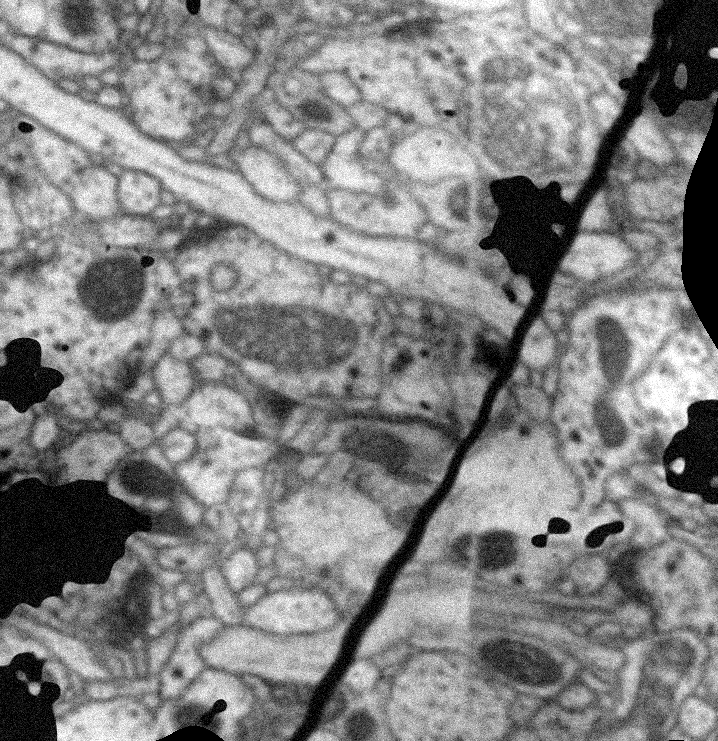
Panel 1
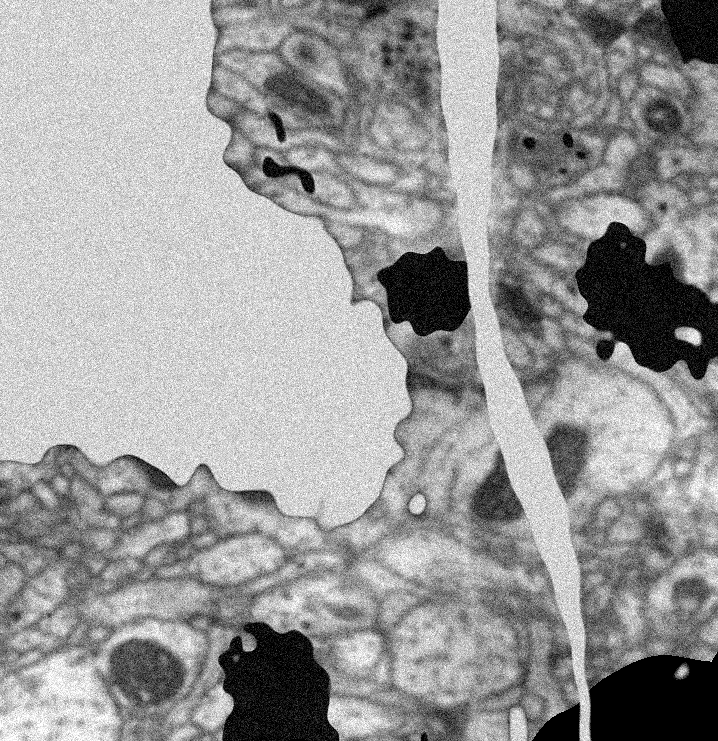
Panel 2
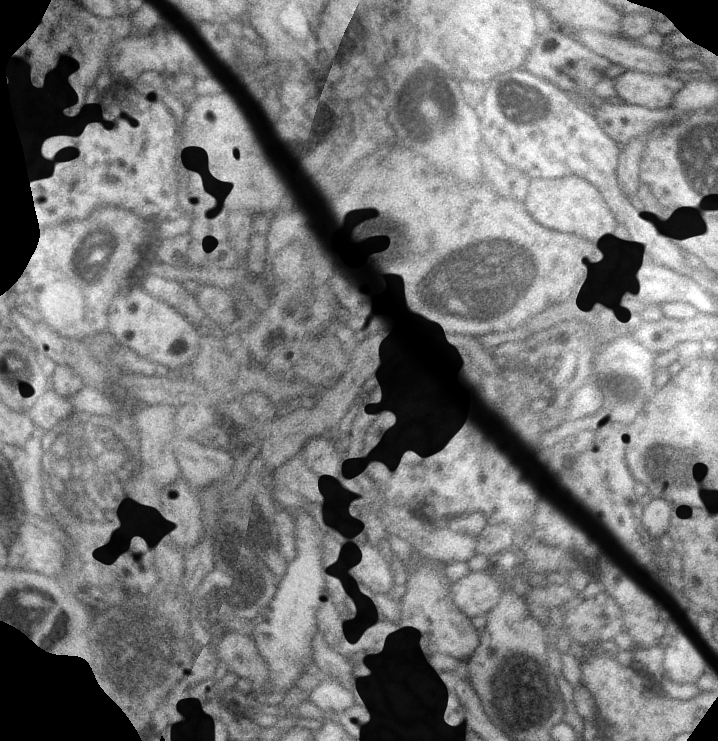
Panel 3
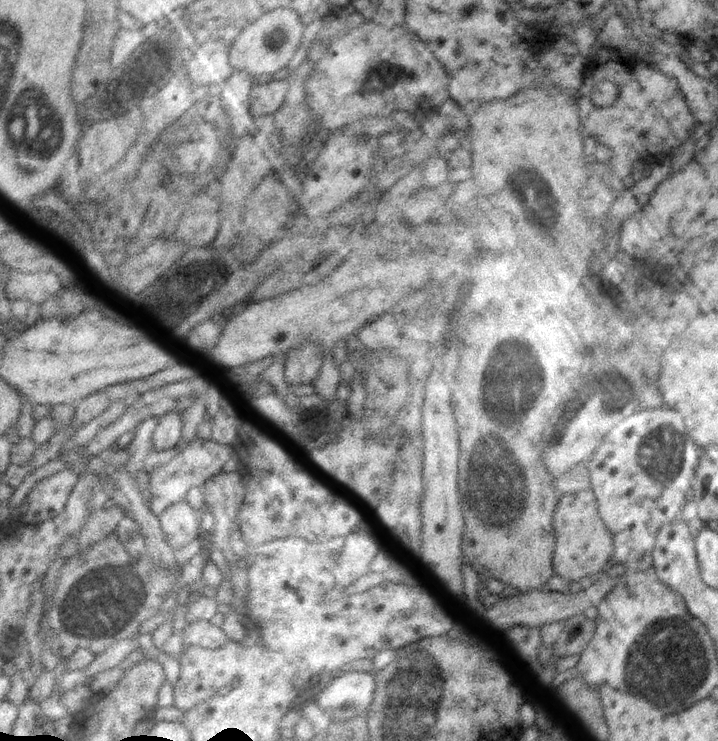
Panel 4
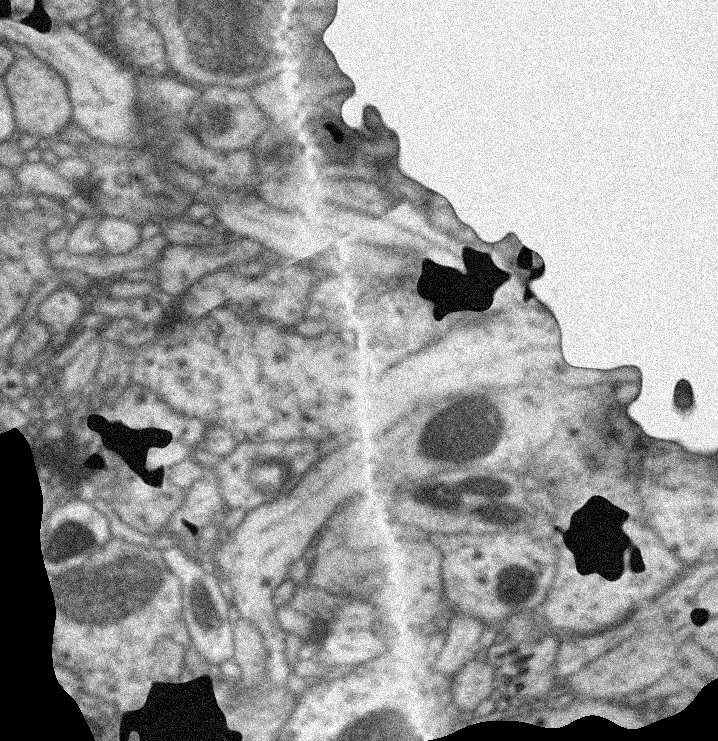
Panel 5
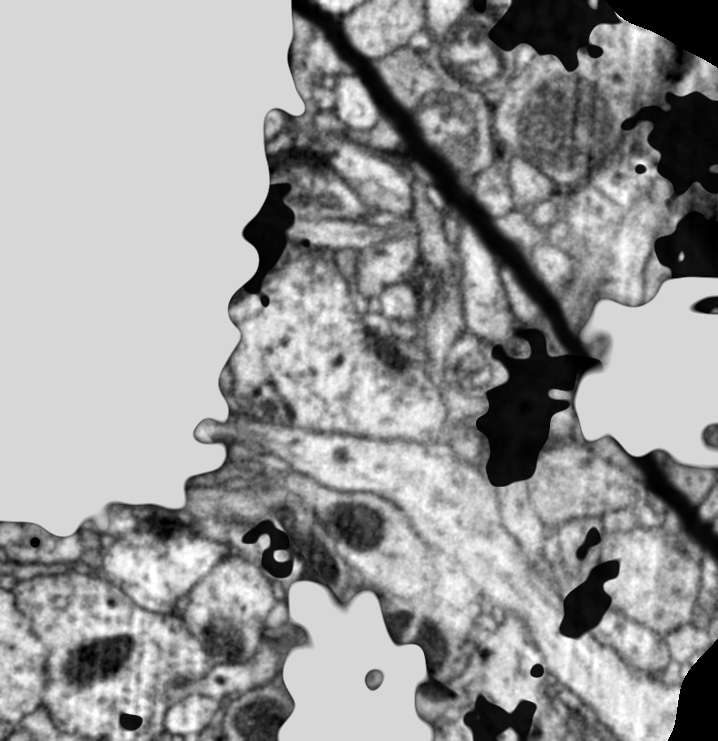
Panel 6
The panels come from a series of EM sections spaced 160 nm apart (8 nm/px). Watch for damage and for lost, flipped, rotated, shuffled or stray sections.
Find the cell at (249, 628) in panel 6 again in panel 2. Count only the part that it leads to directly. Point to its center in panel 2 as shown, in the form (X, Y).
(230, 562)

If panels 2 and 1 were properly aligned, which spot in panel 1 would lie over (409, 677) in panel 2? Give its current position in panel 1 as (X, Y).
(398, 717)

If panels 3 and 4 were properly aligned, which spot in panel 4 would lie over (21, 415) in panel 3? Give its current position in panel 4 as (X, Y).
(227, 63)

